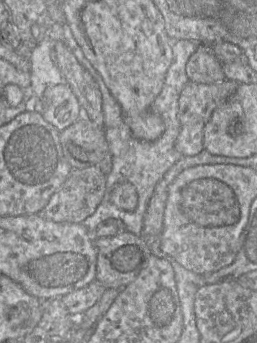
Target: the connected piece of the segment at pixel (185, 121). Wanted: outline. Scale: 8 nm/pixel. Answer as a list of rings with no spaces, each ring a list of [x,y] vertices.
[[[225,79],[214,84],[203,84],[189,81],[183,88],[179,98],[178,118],[180,131],[175,141],[176,150],[183,157],[191,157],[204,150],[204,127],[216,108],[227,101],[236,91],[240,83]]]

